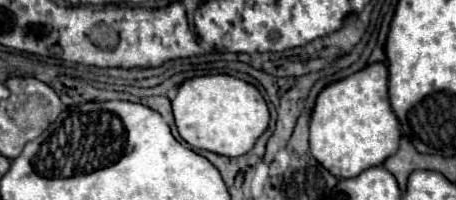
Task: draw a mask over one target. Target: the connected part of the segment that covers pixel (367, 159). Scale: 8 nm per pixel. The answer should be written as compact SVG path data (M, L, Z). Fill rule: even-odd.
M375 62L329 84L317 96L311 122L311 154L337 178L353 178L365 168L383 164L399 148L399 122L387 96L387 66Z

